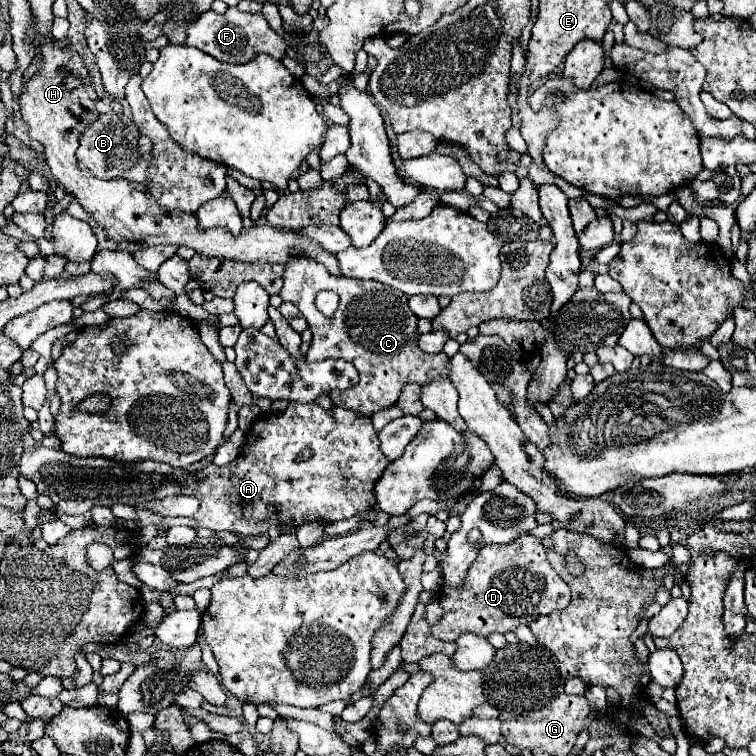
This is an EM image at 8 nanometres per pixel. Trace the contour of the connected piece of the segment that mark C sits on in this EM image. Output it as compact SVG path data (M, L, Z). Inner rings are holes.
M291 259L283 271L285 285L281 289L281 299L293 303L301 315L307 319L307 325L313 333L311 347L305 355L307 361L323 361L329 357L345 359L355 365L361 375L361 381L345 391L331 391L329 397L333 405L351 409L357 415L371 417L377 411L383 411L399 399L401 387L405 383L429 383L435 375L447 377L449 357L445 353L429 355L423 353L417 345L417 317L411 313L407 305L407 295L387 287L379 281L357 281L349 277L333 277L319 263L311 263L309 259ZM323 289L335 291L339 295L339 309L331 319L327 319L315 307L315 295Z

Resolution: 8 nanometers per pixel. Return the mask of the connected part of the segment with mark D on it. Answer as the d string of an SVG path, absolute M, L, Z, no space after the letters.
M521 535L505 545L481 545L475 563L471 563L461 587L443 587L443 619L431 627L433 637L455 641L461 633L487 637L489 633L507 633L519 625L529 625L541 615L565 609L571 601L567 583L553 571L547 561L541 539Z

